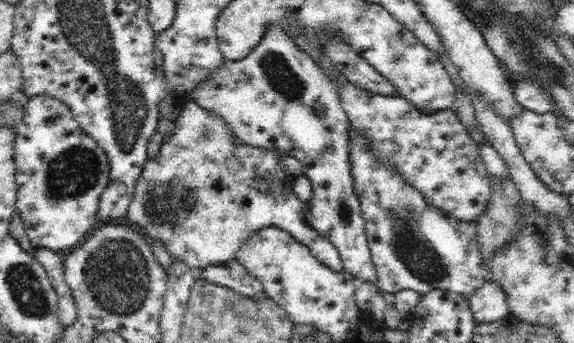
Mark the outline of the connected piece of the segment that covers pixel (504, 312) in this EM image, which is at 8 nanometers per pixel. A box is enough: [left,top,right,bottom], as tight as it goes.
[468,279,510,324]

